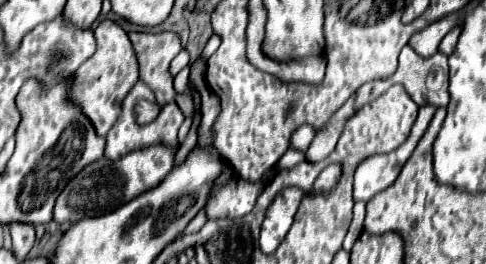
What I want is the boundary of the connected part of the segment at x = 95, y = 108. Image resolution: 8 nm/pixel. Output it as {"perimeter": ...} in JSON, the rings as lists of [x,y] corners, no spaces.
{"perimeter":[[[103,20],[95,28],[95,38],[97,52],[75,72],[73,84],[69,88],[69,102],[77,106],[85,118],[91,120],[97,136],[107,136],[109,128],[119,116],[121,100],[127,96],[129,88],[133,88],[133,84],[139,80],[139,66],[129,36],[115,22]]]}

